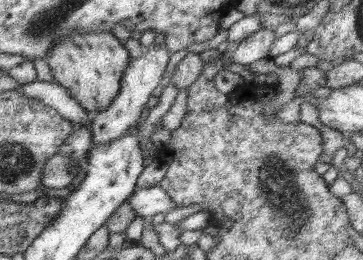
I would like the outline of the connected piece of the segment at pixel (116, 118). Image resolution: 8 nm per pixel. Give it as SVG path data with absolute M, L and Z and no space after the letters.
M150 44L149 47L142 48L140 57L130 59L127 69L122 75L118 95L116 95L116 98L107 109L96 113L94 119L91 119L91 131L93 134L91 147L98 146L100 143L106 144L110 141L115 141L125 135L132 127L138 125L144 106L147 105L149 99L153 98L152 92L161 84L162 76L166 71L171 55L164 44Z

